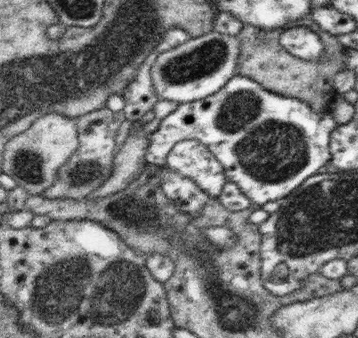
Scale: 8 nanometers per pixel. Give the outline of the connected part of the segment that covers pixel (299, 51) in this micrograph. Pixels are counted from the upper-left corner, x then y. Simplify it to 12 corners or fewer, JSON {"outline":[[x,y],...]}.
{"outline":[[302,26],[284,29],[285,51],[317,61],[324,50],[319,36]]}

